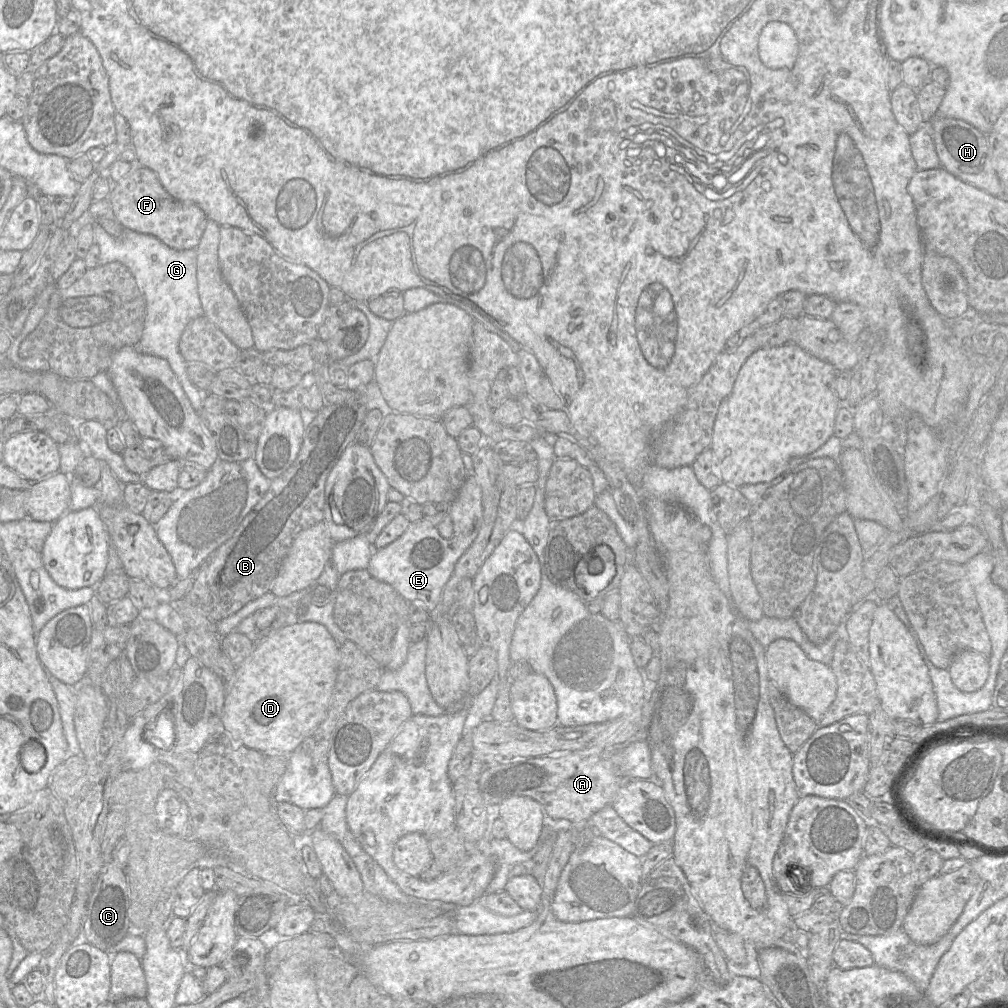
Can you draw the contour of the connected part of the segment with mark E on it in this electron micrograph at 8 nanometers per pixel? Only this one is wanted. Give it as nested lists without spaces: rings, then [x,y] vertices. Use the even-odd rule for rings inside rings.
[[[474,474],[467,475],[450,504],[448,515],[453,522],[454,532],[451,538],[443,538],[437,527],[428,521],[410,523],[407,530],[394,542],[382,549],[374,548],[368,567],[374,578],[391,585],[407,602],[421,605],[429,613],[440,602],[443,588],[457,561],[471,546],[482,524],[482,490]]]

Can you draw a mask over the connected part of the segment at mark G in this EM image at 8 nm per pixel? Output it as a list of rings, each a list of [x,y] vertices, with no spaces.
[[[93,223],[94,243],[100,248],[98,266],[118,261],[133,274],[146,301],[145,327],[136,346],[148,355],[167,360],[179,380],[192,407],[199,411],[203,408],[205,391],[198,389],[189,379],[187,362],[179,351],[181,335],[193,319],[204,315],[197,283],[196,249],[175,250],[152,235],[138,233],[124,228],[121,237],[116,238],[105,231],[99,224]]]

